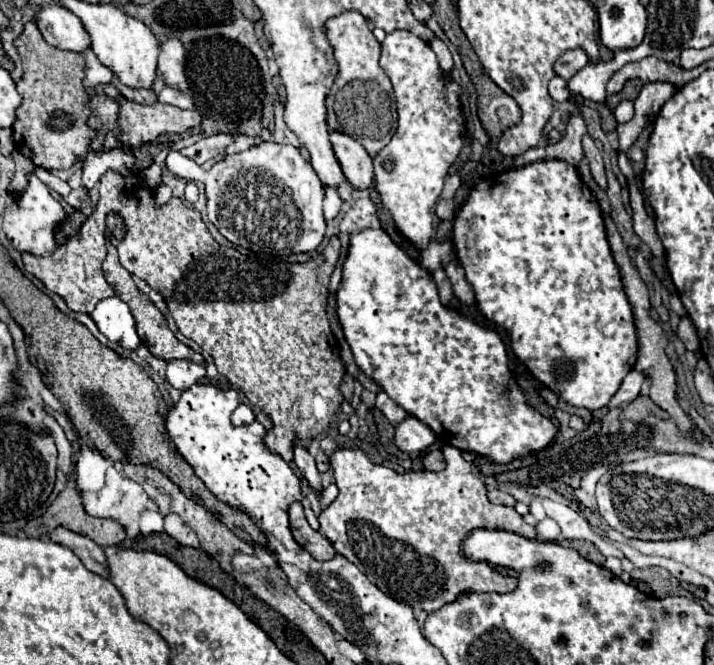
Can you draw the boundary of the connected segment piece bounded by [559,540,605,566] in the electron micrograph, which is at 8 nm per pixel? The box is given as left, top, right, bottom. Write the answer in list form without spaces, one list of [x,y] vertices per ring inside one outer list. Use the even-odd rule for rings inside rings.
[[[561,540],[559,544],[565,546],[565,548],[573,548],[573,550],[577,550],[583,558],[587,558],[587,560],[599,564],[599,566],[605,564],[605,556],[603,556],[591,542],[585,542],[585,540]]]

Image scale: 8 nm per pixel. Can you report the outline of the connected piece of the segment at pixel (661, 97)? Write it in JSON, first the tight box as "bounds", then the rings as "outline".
{"bounds":[635,82,677,116],"outline":[[[647,82],[639,94],[639,98],[635,100],[635,114],[639,112],[641,116],[649,114],[657,114],[659,108],[675,94],[677,86],[673,86],[671,82]]]}

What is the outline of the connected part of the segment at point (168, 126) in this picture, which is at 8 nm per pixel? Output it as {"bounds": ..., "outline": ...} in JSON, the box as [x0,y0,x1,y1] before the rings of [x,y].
{"bounds":[105,86,201,146],"outline":[[[105,86],[105,94],[107,96],[113,96],[121,102],[121,112],[119,112],[119,128],[121,128],[121,136],[115,136],[115,134],[107,134],[105,138],[105,146],[119,146],[119,144],[129,144],[129,146],[139,146],[139,144],[145,144],[145,142],[151,142],[155,140],[159,134],[181,134],[189,128],[195,128],[201,124],[201,114],[197,110],[181,110],[177,106],[171,106],[171,104],[153,104],[153,106],[143,106],[143,104],[137,104],[137,102],[129,102],[127,98],[123,98],[119,94],[119,90],[115,86]]]}

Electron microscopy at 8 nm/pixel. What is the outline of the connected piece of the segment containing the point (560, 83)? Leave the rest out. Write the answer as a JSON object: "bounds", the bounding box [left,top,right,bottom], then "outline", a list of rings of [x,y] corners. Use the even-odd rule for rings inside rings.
{"bounds":[549,76,569,102],"outline":[[[559,76],[551,78],[549,82],[549,96],[555,100],[555,102],[567,102],[569,100],[569,88],[567,88],[567,82]]]}

